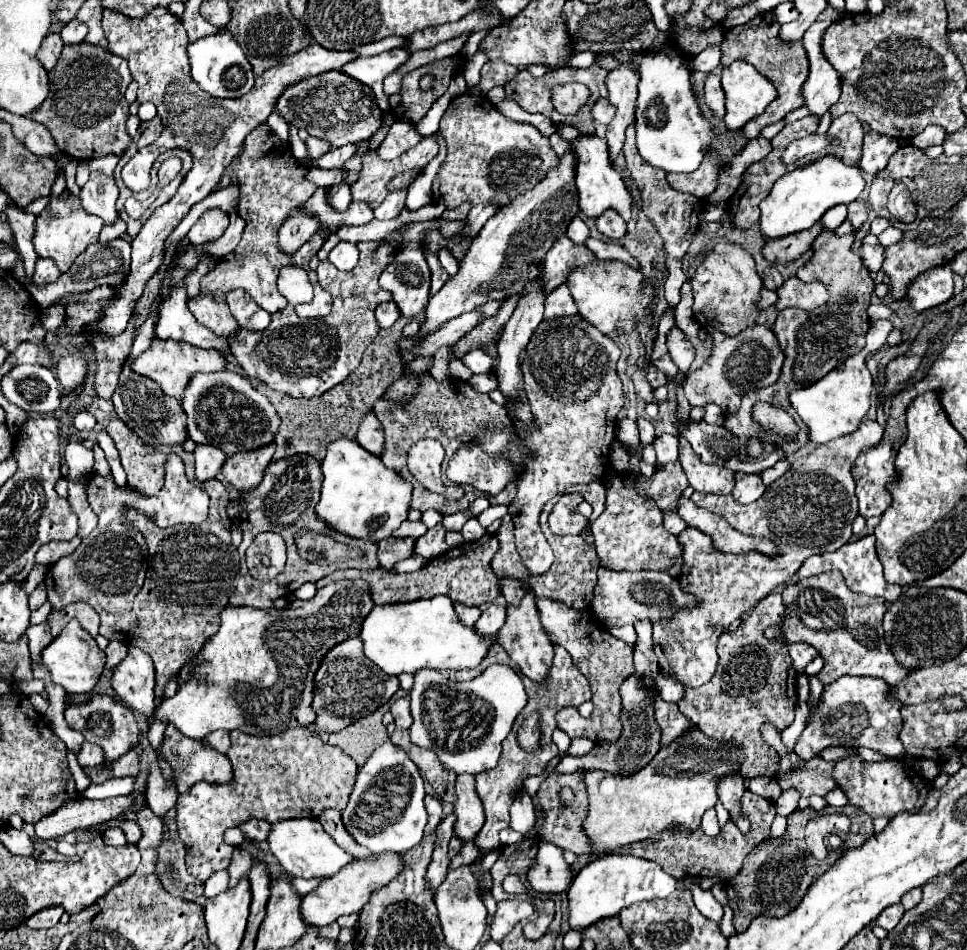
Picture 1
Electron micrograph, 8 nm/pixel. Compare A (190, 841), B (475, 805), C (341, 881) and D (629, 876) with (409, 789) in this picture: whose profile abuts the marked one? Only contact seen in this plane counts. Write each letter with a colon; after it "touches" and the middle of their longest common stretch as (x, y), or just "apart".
A: touches (352, 789)
B: apart
C: touches (387, 851)
D: apart

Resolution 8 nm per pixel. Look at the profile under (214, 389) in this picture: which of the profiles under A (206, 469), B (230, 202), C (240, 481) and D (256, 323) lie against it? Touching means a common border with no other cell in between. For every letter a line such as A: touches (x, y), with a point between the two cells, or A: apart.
A: touches (214, 447)
B: apart
C: touches (251, 450)
D: apart

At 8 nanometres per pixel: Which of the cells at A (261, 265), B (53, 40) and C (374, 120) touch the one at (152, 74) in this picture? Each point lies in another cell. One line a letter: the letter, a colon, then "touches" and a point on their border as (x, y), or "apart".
A: touches (248, 134)
B: apart
C: touches (297, 83)

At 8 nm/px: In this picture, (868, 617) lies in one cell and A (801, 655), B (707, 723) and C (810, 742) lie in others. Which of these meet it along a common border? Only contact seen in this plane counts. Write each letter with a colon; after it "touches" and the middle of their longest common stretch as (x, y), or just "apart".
A: touches (807, 644)
B: touches (783, 615)
C: touches (859, 676)

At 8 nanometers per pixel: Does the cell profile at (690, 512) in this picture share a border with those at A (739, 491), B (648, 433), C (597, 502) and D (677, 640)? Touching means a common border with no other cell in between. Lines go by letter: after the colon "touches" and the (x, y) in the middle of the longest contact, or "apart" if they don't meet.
A: apart
B: apart
C: apart
D: touches (737, 530)

